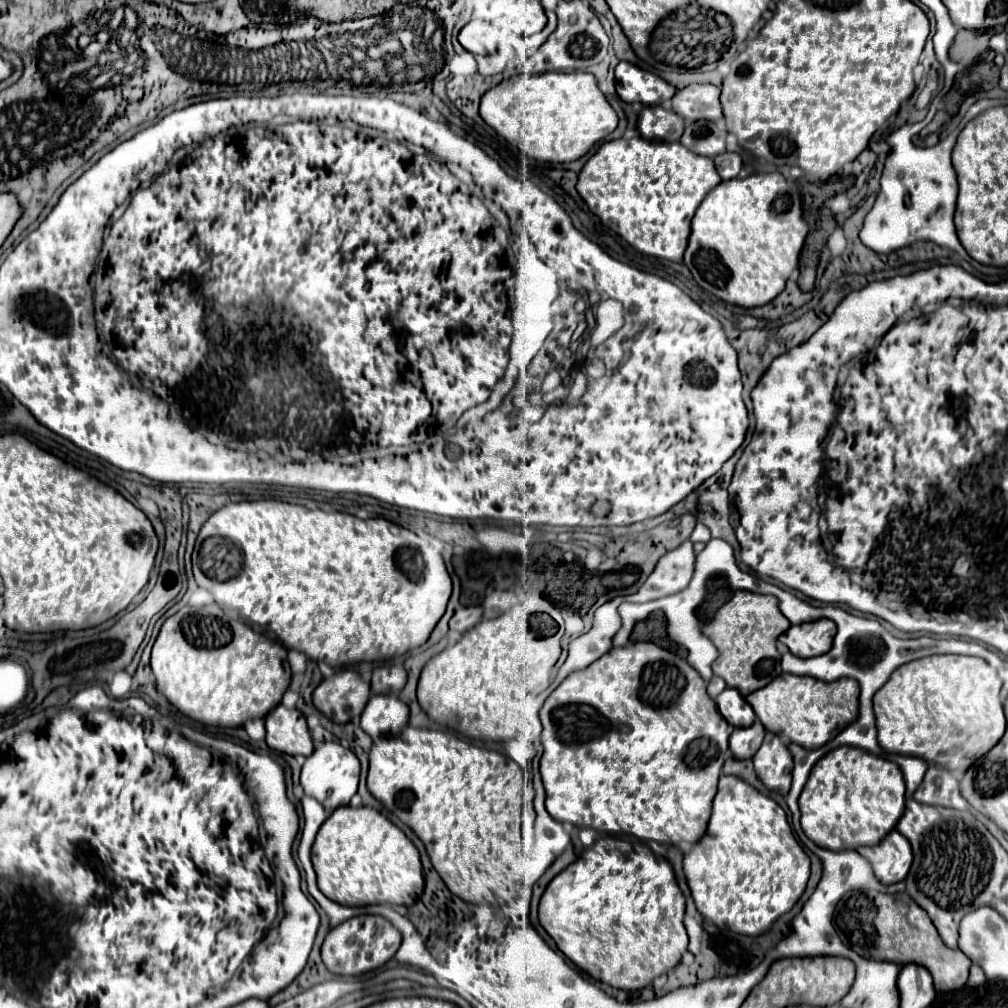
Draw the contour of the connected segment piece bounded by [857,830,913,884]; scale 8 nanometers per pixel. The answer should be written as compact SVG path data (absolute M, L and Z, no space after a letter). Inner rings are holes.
M897 830L889 832L889 836L885 836L879 844L861 846L857 848L857 852L861 852L871 862L875 876L883 884L901 882L909 874L913 862L911 844Z

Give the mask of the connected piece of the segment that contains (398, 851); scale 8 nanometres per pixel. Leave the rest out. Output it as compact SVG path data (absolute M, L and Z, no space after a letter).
M341 806L317 832L311 848L319 890L345 906L403 904L411 906L423 894L423 868L413 842L375 808Z

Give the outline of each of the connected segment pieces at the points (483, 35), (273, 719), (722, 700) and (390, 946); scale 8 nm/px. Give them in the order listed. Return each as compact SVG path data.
M471 20L459 32L459 44L471 54L495 54L497 50L497 36L493 34L495 28L481 20Z
M275 706L265 716L267 744L269 748L285 754L309 756L313 752L313 740L305 722L305 716L297 708Z
M725 688L719 696L717 696L717 708L723 714L723 718L731 724L731 726L751 726L755 722L755 712L749 706L749 702L733 688Z
M365 914L365 916L355 916L333 928L323 942L321 956L329 972L339 976L359 976L383 966L389 958L395 956L399 946L401 946L401 934L397 932L397 928L393 928L393 924L389 924L389 920L385 920L383 916Z

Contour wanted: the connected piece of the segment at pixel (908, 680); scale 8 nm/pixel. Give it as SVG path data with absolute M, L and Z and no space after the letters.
M927 656L903 664L893 672L887 684L875 694L873 708L877 716L877 742L883 750L917 756L927 762L935 762L953 772L965 772L973 760L999 742L1005 732L1005 714L999 700L1001 678L983 658L975 656Z

